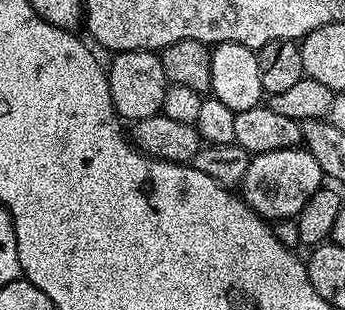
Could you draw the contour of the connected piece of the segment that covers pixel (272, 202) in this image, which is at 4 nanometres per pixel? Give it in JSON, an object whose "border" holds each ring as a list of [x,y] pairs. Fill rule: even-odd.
{"border":[[[302,146],[290,147],[251,157],[241,184],[241,197],[262,219],[290,219],[298,216],[305,201],[309,201],[309,197],[313,197],[313,193],[317,193],[324,183],[325,176],[316,158]]]}

